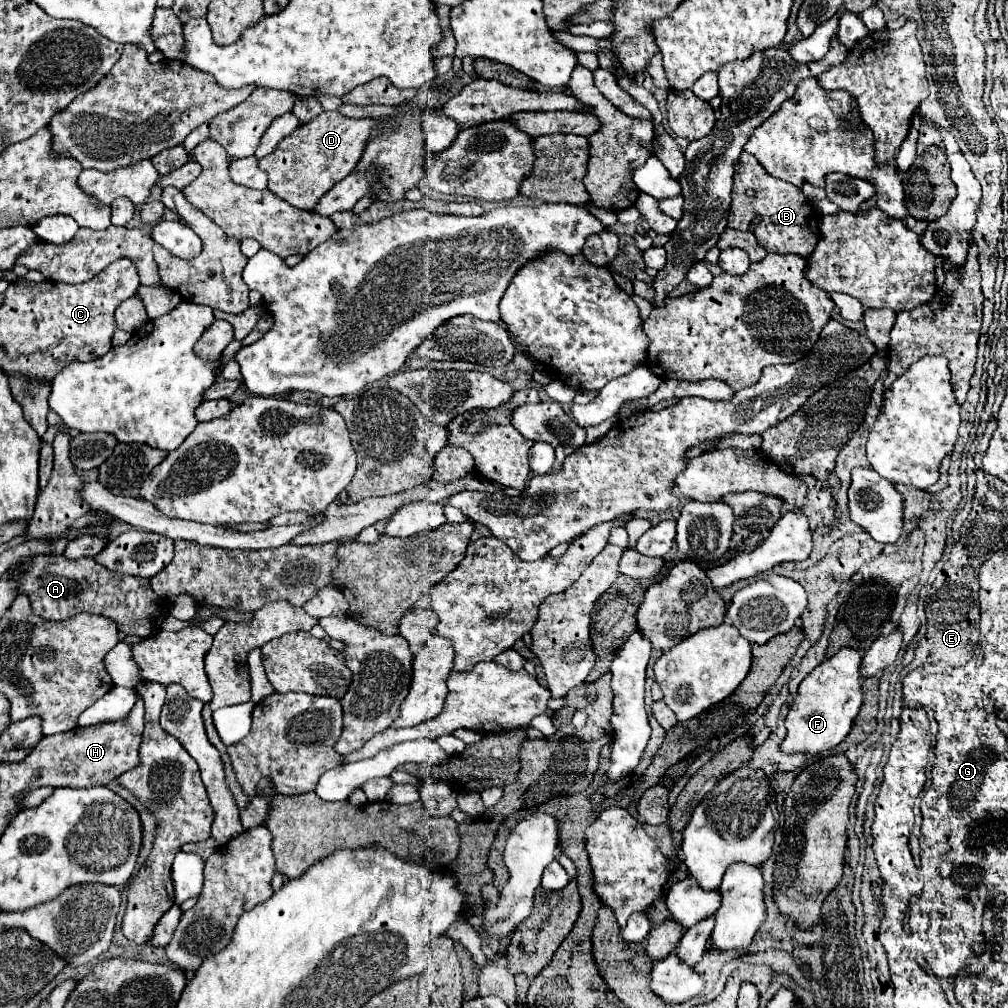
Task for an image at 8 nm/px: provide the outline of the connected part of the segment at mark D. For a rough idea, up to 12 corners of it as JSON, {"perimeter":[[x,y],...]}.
{"perimeter":[[323,111],[259,159],[269,189],[313,211],[379,119]]}

